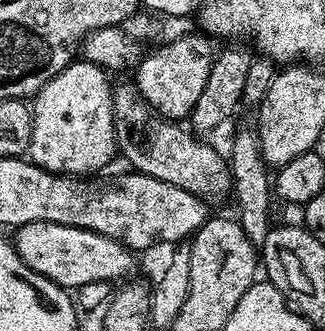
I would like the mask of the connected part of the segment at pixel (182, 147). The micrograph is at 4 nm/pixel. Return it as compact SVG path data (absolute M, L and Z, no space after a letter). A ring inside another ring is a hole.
M127 81L113 88L113 127L115 148L135 172L184 187L184 191L196 193L203 199L218 197L229 190L232 178L228 161L206 141L199 139L189 128L181 129L179 122L158 114L142 96L133 82Z

